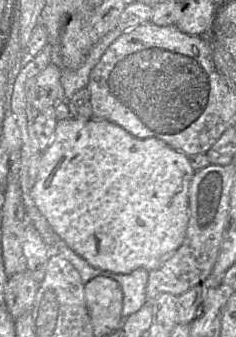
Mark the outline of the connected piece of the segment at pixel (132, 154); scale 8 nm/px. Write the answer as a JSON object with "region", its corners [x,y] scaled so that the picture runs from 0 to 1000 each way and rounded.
{"region":[[[301,344],[242,359],[225,409],[208,433],[178,451],[161,516],[127,567],[127,585],[229,688],[390,792],[487,813],[547,813],[585,795],[610,795],[636,807],[674,795],[780,715],[801,656],[801,555],[826,510],[788,457],[725,439],[669,409],[576,409],[513,374],[453,356],[398,350],[331,356]]]}

